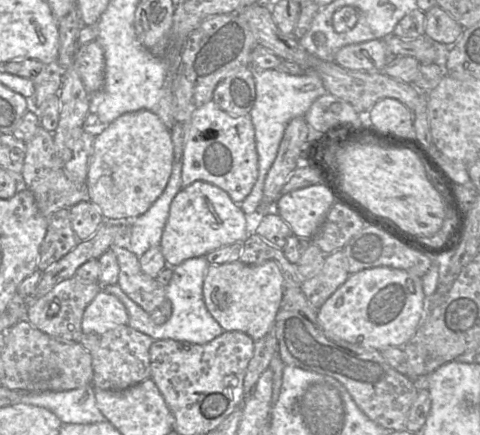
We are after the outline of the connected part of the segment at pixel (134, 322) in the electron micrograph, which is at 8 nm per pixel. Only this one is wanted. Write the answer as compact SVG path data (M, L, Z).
M206 256L190 258L173 268L172 279L166 286L166 298L172 303L172 315L163 324L155 324L150 314L131 300L118 284L101 285L102 289L116 296L128 313L128 326L150 336L153 340L171 339L192 344L206 344L220 336L224 330L208 311L203 298L203 282L209 267Z

